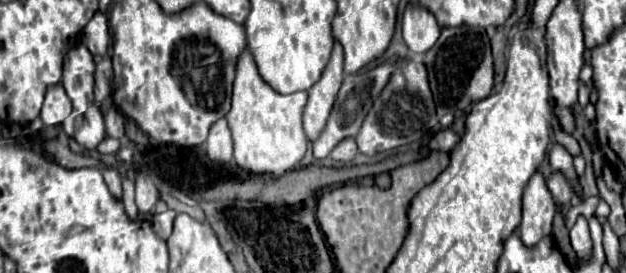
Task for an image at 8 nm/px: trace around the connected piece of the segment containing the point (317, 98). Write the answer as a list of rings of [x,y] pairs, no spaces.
[[[335,42],[325,72],[321,74],[319,82],[313,84],[313,88],[309,88],[309,102],[303,112],[303,128],[311,142],[317,140],[319,134],[323,132],[335,96],[341,88],[341,82],[343,82],[343,48],[339,42]]]

